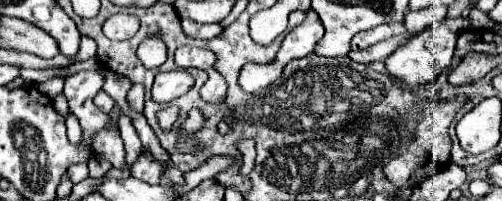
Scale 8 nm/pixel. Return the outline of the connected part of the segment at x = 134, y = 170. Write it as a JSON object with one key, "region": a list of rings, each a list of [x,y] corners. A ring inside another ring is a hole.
{"region":[[[143,152],[139,160],[131,166],[131,176],[147,182],[147,184],[159,184],[159,178],[163,176],[165,164],[155,160],[149,152]]]}

